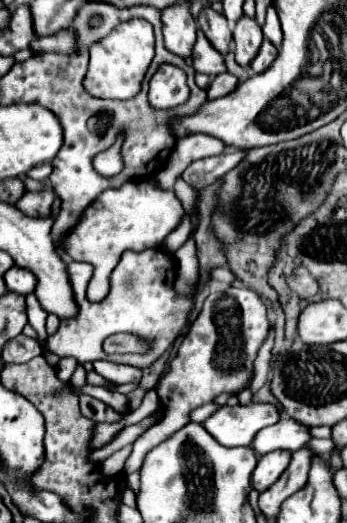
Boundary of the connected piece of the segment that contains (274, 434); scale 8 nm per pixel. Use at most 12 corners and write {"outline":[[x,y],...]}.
{"outline":[[280,418],[256,434],[260,456],[296,452],[312,436],[308,426]]}

